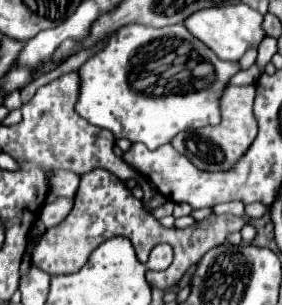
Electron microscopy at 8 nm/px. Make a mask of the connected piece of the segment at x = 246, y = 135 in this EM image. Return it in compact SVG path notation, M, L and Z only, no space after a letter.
M227 86L227 90L221 96L221 124L219 126L207 126L191 132L181 132L173 138L173 146L185 154L197 168L209 170L209 172L227 172L231 170L239 158L247 152L247 148L253 144L257 136L257 120L253 114L253 98L255 98L255 86Z

